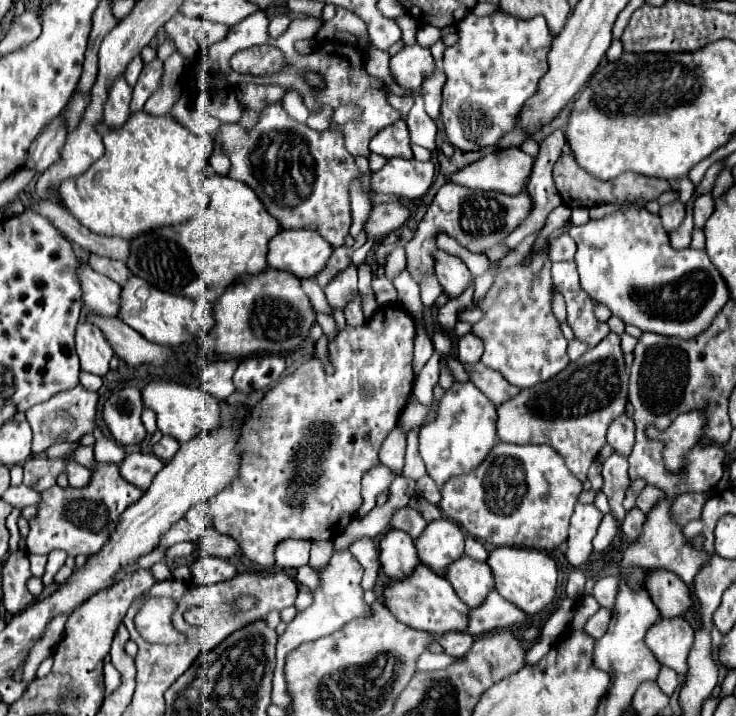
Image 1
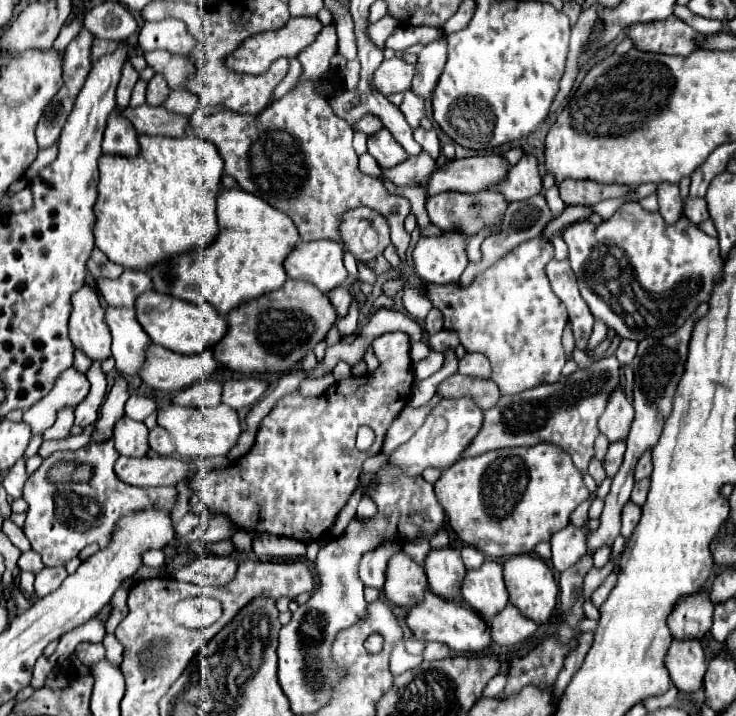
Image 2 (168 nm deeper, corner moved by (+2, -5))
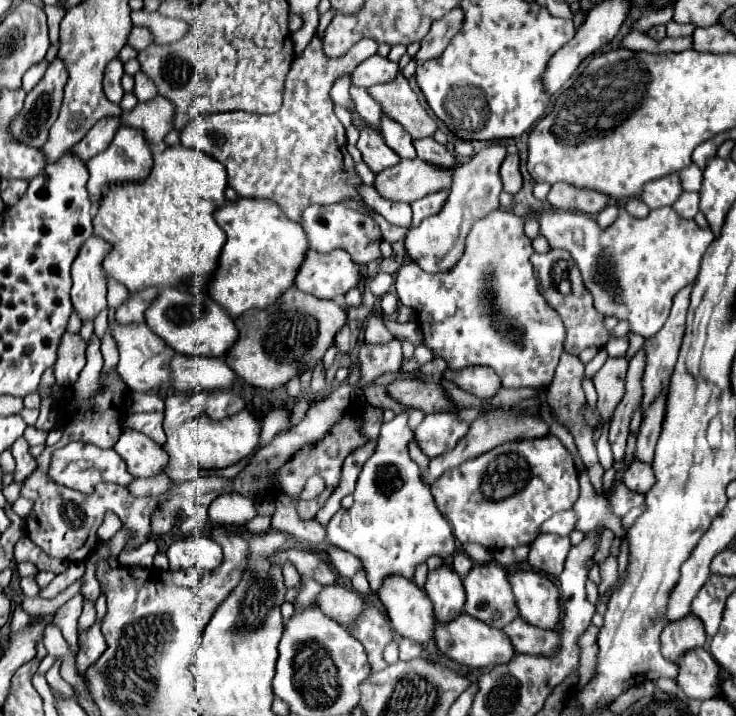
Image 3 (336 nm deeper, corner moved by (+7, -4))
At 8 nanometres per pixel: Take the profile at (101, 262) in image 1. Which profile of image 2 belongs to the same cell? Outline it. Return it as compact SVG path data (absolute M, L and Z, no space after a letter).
M125 269L123 275L119 279L115 279L115 281L111 281L111 279L97 281L97 289L99 289L99 293L103 295L103 299L109 305L133 309L135 299L141 293L151 291L153 283L151 283L151 277L147 273L143 273L143 271Z

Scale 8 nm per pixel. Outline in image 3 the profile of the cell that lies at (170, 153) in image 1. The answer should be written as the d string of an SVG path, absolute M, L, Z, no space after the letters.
M166 146L154 152L154 166L146 180L112 184L102 194L94 214L94 234L106 240L112 248L104 258L104 272L124 284L130 292L146 286L184 286L188 278L194 280L198 290L206 290L206 284L218 264L218 254L224 246L226 234L216 224L212 212L220 208L226 198L226 168L216 158L198 152L188 146Z

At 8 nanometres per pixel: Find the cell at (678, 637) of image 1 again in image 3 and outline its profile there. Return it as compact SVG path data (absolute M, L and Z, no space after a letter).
M694 648L694 650L688 650L686 654L680 656L680 662L676 662L680 672L678 672L678 686L682 688L682 692L688 696L688 698L694 698L694 700L708 700L708 698L714 698L718 694L718 664L716 660L712 660L710 652L704 650L704 648Z

